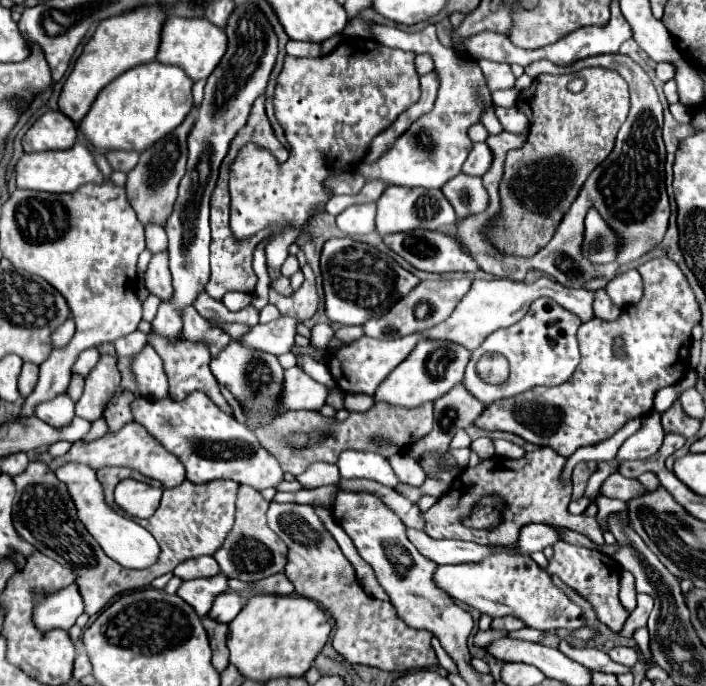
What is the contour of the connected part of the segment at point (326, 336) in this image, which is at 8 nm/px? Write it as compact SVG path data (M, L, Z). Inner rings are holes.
M318 323L314 329L312 329L312 339L310 343L318 349L326 349L328 351L328 341L332 337L332 325L330 323Z

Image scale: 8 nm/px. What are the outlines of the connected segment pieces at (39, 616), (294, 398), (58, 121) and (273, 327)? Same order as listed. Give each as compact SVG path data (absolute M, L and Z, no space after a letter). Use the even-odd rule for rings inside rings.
M70 583L60 591L34 595L32 623L42 633L48 633L52 629L68 631L82 615L82 611L84 611L84 603L82 603L78 585Z
M290 367L284 379L284 395L280 403L280 413L296 409L314 409L318 411L328 397L328 389L314 381L302 367Z
M60 111L44 113L24 135L22 147L30 151L48 151L48 149L68 149L76 143L76 125Z
M278 317L276 321L270 321L266 325L258 323L248 335L240 339L240 343L246 343L246 347L254 347L258 351L282 355L290 351L298 325L300 321L292 317Z

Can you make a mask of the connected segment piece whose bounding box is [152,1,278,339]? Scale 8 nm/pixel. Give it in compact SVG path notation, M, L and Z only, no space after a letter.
M246 1L232 11L224 31L230 39L230 47L222 57L222 63L206 81L202 111L198 111L198 119L194 121L194 127L188 135L188 171L180 183L174 211L166 221L166 233L170 241L168 267L172 273L174 297L160 303L158 315L152 321L152 331L158 331L166 339L178 339L182 335L180 309L192 305L198 291L202 291L208 283L210 195L218 179L218 167L228 153L230 141L246 125L254 99L266 89L278 55L278 37L264 13L252 1Z

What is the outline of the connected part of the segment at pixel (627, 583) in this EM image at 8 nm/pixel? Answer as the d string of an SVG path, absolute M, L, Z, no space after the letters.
M624 571L620 575L620 601L626 607L626 611L630 611L630 613L634 611L634 607L636 607L636 589L634 589L634 577L628 571Z

